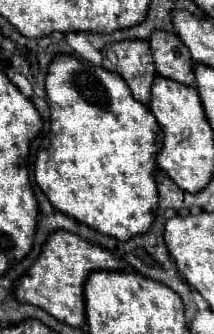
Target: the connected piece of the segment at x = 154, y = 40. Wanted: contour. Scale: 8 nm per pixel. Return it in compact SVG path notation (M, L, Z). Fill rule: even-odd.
M155 30L149 38L149 46L151 46L151 56L155 62L157 74L181 84L195 86L195 78L191 72L195 62L187 46L177 38L177 34Z

